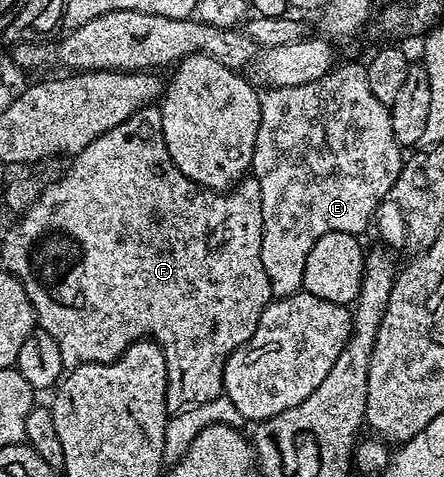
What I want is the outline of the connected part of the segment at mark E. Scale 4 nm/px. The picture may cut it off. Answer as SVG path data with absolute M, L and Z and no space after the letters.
M356 62L338 64L326 76L318 80L310 80L310 84L298 84L290 88L268 88L263 91L260 99L260 123L258 124L258 140L254 144L252 157L251 177L258 180L258 188L262 192L262 268L266 268L266 280L270 280L270 292L273 299L294 296L304 290L304 269L306 256L310 256L310 248L326 236L326 232L346 232L357 236L363 235L363 230L369 229L373 221L376 207L388 194L390 187L398 180L400 170L404 167L405 155L402 147L396 142L394 131L391 128L389 107L383 106L370 92L370 80L367 69Z

